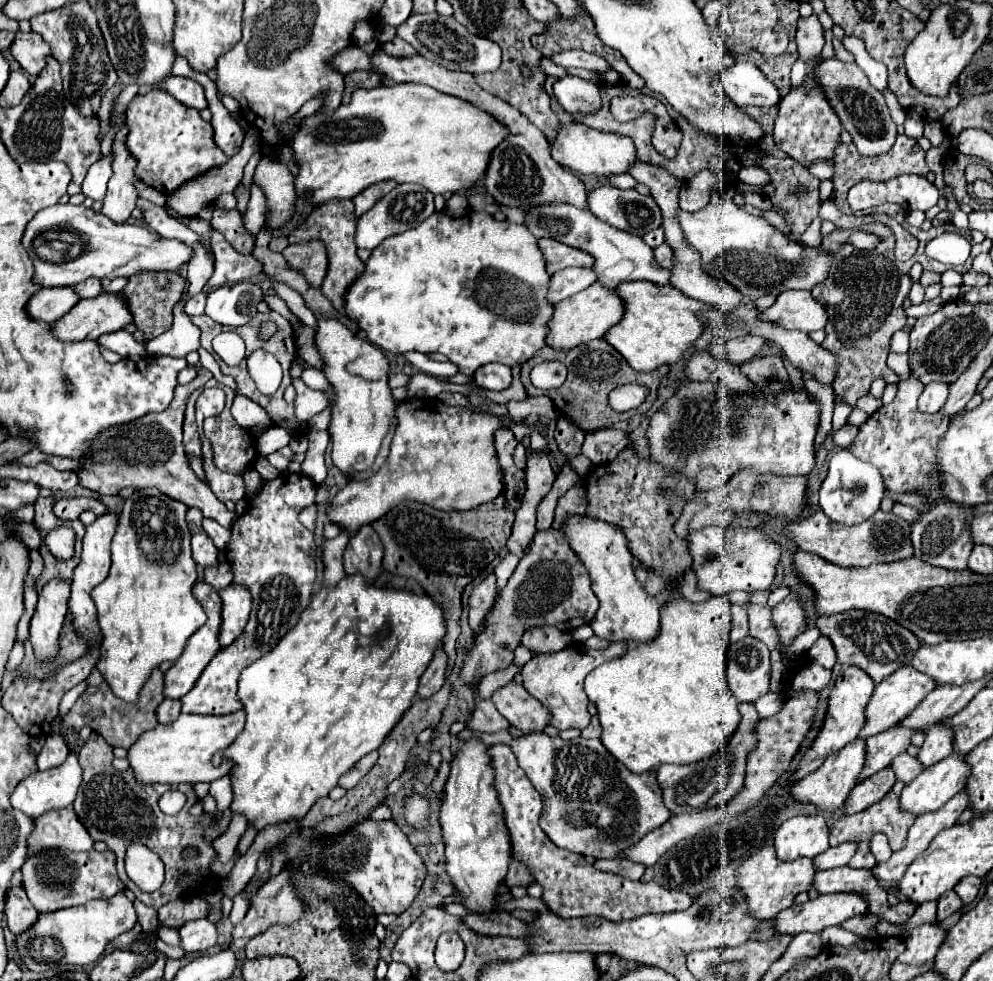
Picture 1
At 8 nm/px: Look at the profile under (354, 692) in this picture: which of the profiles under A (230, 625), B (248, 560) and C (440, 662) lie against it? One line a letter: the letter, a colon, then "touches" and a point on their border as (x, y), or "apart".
A: apart
B: touches (266, 654)
C: touches (425, 670)

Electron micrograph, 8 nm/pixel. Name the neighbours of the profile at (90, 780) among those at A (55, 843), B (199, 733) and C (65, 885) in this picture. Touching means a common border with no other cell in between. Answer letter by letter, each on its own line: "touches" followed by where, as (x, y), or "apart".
A: touches (82, 823)
B: touches (155, 783)
C: touches (116, 867)

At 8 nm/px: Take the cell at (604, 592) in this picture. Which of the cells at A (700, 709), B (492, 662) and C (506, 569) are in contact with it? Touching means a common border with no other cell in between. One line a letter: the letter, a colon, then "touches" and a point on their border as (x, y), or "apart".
A: touches (658, 628)
B: touches (585, 569)
C: apart

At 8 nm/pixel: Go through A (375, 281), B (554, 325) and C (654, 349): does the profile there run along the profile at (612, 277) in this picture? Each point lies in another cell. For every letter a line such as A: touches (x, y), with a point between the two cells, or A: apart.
A: touches (531, 232)
B: touches (604, 285)
C: touches (642, 280)

